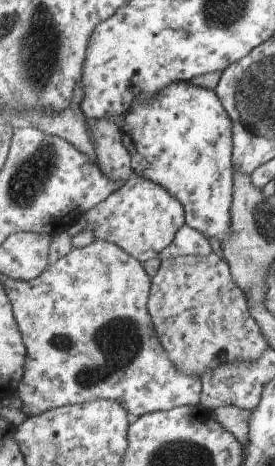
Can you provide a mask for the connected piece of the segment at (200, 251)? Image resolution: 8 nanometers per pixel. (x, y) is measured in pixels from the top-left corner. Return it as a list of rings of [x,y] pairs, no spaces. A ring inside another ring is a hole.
[[[185,225],[184,228],[177,233],[176,240],[173,241],[173,244],[159,255],[159,259],[162,261],[167,257],[205,257],[211,255],[211,253],[213,253],[213,251],[211,251],[207,235],[203,235],[201,231]]]

